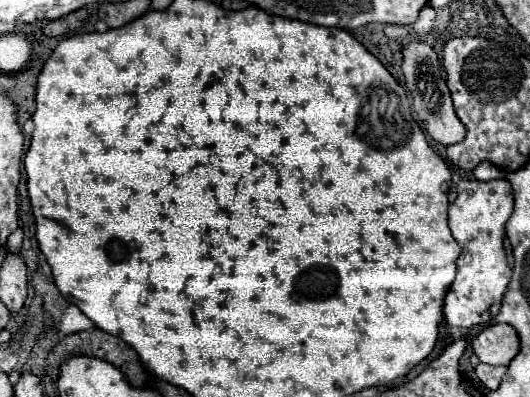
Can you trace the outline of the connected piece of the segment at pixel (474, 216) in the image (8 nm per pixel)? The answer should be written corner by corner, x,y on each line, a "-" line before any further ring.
461,179
457,185
457,199
449,205
449,229
463,249
457,261
457,279
445,295
443,317
449,327
471,329
491,321
501,307
503,293
511,279
503,239
505,223
513,211
513,189
507,179
477,181

